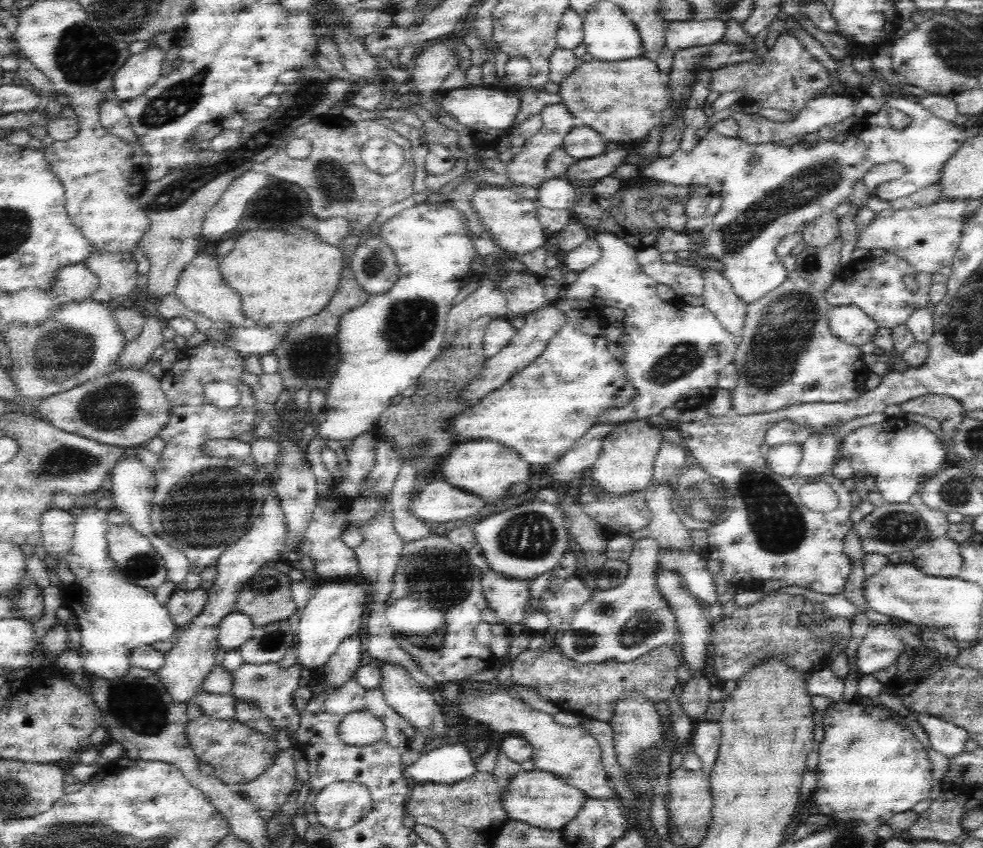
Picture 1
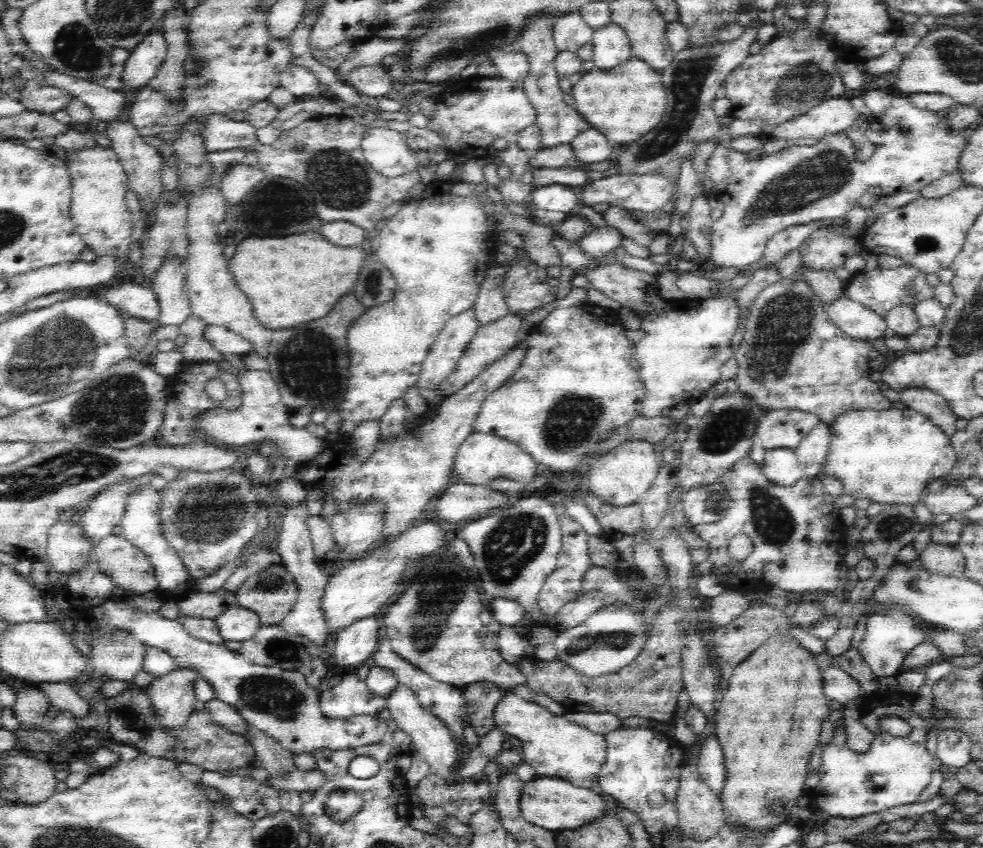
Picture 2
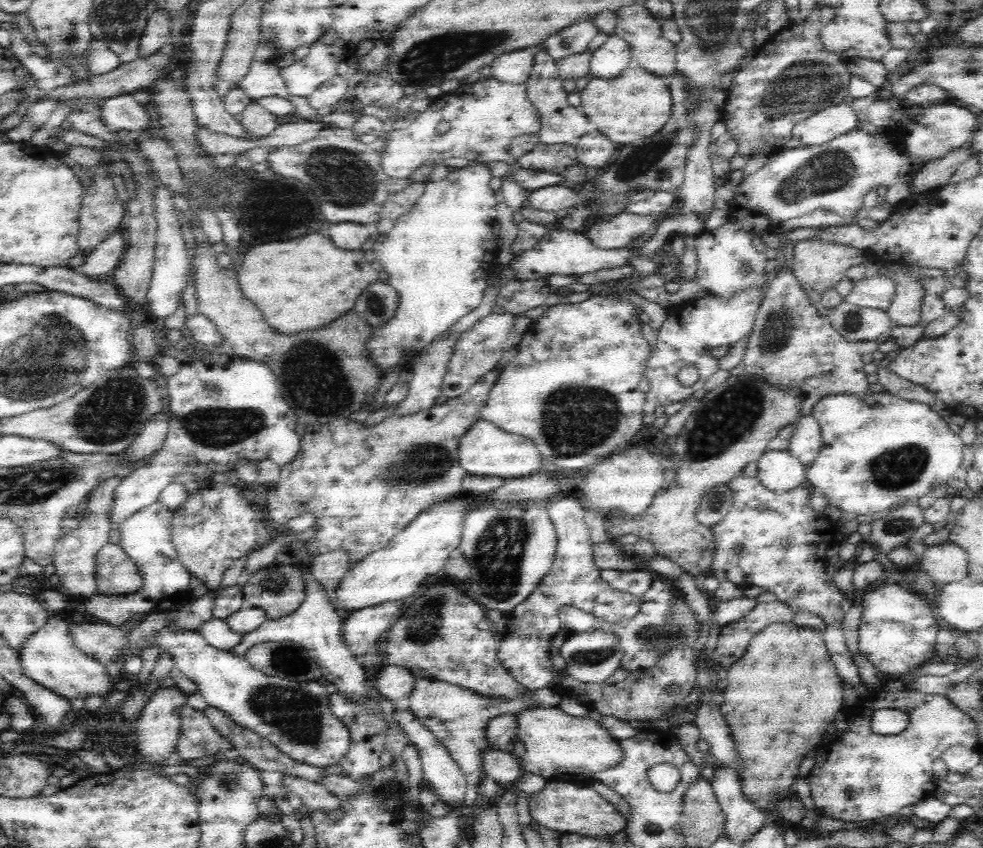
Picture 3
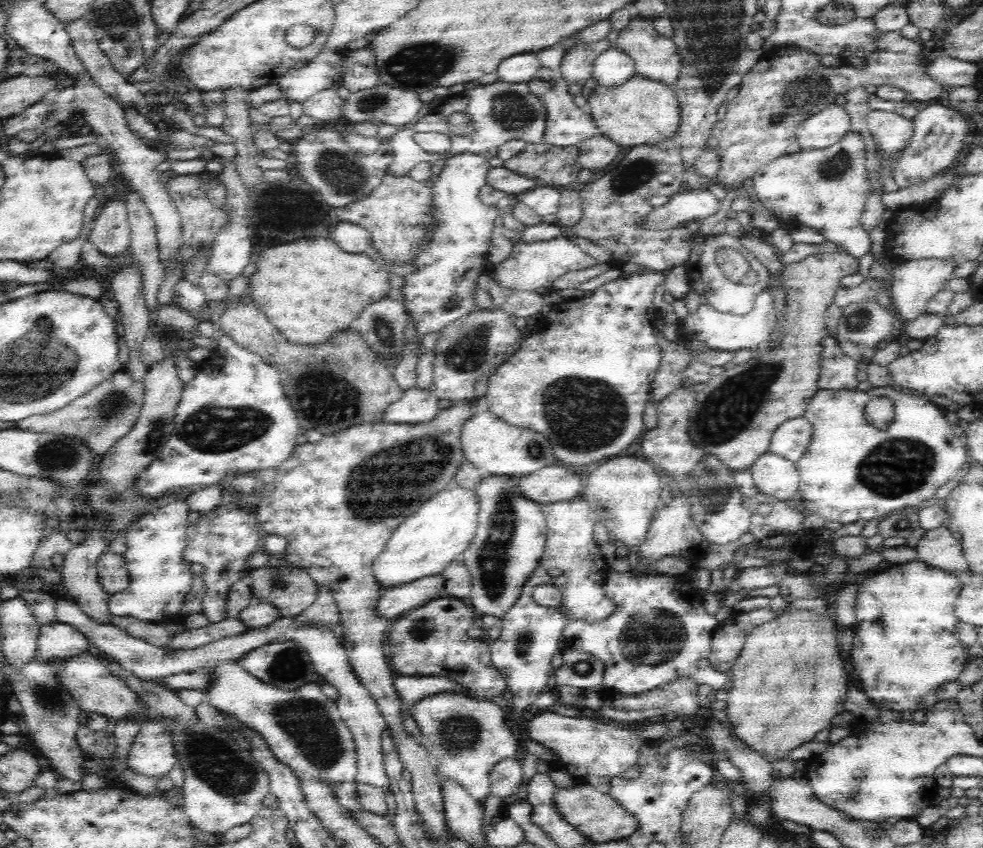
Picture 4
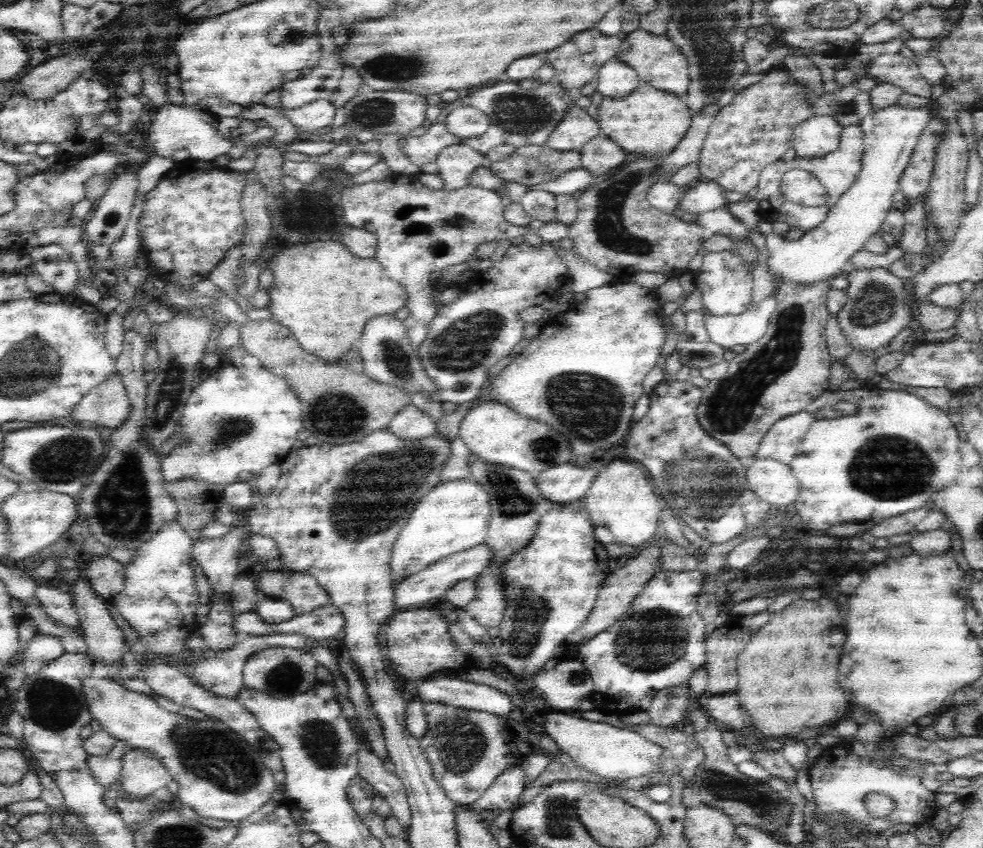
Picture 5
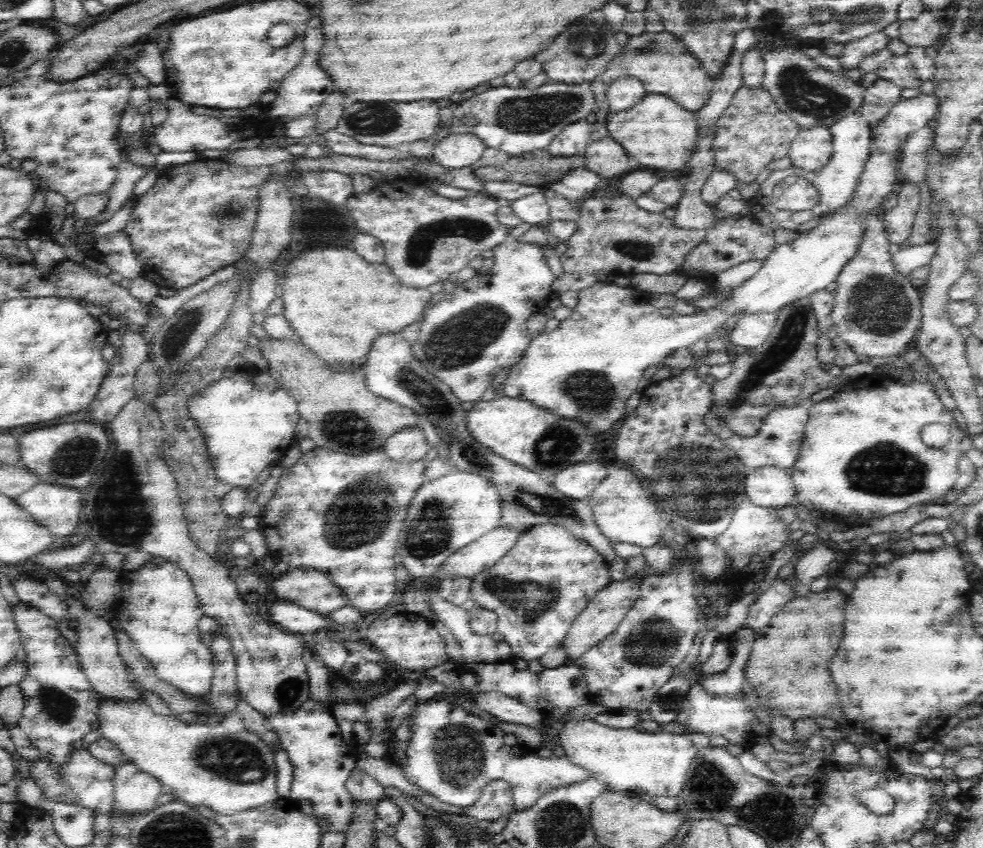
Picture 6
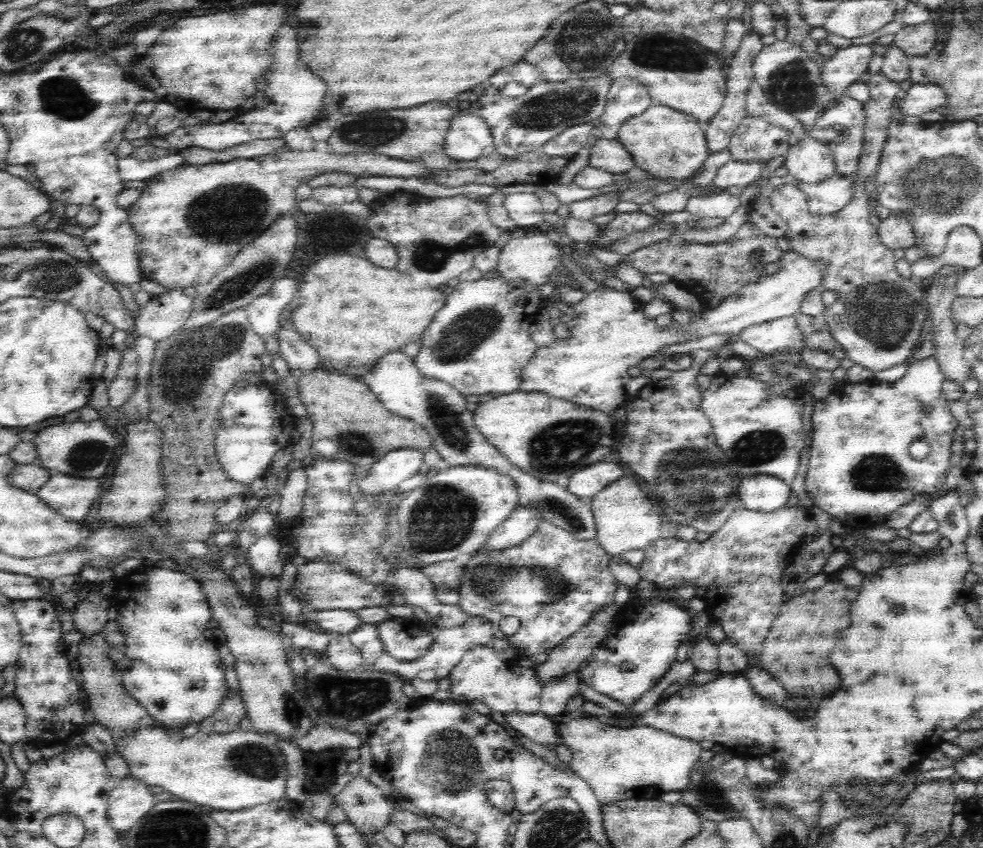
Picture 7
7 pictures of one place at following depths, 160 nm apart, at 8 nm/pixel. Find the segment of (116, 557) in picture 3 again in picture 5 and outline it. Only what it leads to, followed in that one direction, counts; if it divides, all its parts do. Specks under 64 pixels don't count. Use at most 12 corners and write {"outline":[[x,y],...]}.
{"outline":[[88,558],[87,581],[104,600],[122,593],[125,566]]}

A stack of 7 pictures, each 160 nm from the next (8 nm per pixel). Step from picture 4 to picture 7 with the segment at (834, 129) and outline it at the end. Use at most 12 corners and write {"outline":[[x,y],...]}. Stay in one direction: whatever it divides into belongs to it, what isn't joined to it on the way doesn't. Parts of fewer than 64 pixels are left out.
{"outline":[[806,137],[789,148],[790,179],[808,186],[834,178],[827,145]]}

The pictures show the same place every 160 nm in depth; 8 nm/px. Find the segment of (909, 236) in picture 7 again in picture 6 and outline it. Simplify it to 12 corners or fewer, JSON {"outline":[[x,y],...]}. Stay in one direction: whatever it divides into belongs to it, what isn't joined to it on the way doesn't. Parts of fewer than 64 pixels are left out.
{"outline":[[906,184],[881,214],[891,244],[910,236],[922,191]]}

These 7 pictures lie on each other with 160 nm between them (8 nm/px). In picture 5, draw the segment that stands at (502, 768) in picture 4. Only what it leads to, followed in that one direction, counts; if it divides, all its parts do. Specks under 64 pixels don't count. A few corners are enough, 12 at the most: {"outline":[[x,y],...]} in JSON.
{"outline":[[519,764],[496,777],[478,800],[464,807],[507,812],[525,788]]}

